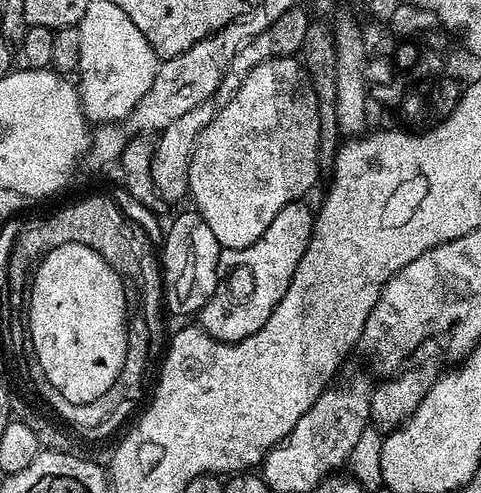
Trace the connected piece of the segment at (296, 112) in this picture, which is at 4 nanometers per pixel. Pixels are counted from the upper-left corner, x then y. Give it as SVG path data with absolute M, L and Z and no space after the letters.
M299 57L271 58L242 80L242 88L234 92L230 104L198 136L188 169L188 194L196 213L210 224L220 247L237 250L254 244L286 204L301 201L315 184L320 169L318 100L309 74Z

